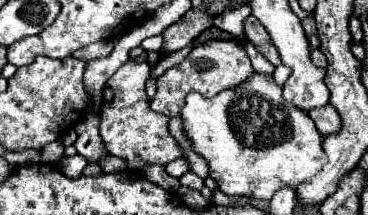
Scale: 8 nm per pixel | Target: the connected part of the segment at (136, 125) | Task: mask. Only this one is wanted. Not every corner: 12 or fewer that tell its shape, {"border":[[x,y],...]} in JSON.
{"border":[[146,61],[104,87],[100,137],[130,171],[166,165],[178,143],[146,101]]}

